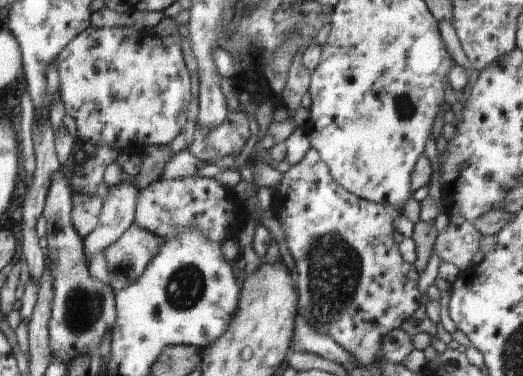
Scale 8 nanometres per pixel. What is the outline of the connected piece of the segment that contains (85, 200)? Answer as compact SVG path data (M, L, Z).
M95 192L92 194L74 193L71 219L81 237L87 237L99 223L103 199Z

